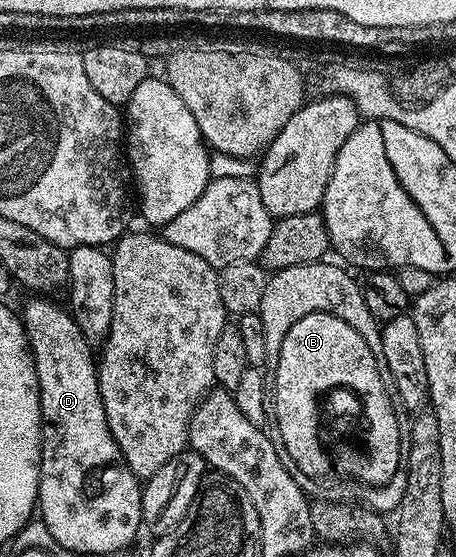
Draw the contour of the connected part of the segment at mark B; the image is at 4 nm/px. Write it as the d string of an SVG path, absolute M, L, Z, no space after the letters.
M311 312L295 321L280 343L279 358L274 361L273 368L270 402L277 411L278 431L284 442L285 454L292 452L304 471L316 472L324 462L314 434L316 392L337 382L351 383L368 400L370 448L378 458L390 458L388 462L394 464L400 445L396 436L398 424L394 424L392 418L397 405L388 391L379 357L371 353L366 340L344 319L329 312Z

